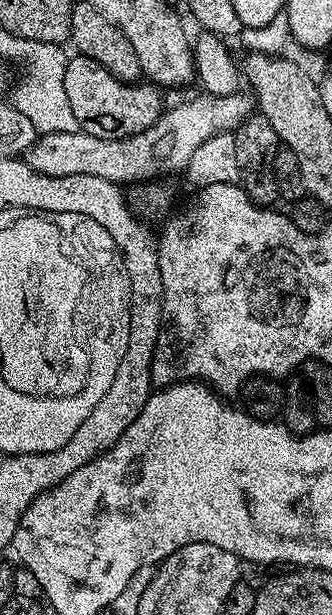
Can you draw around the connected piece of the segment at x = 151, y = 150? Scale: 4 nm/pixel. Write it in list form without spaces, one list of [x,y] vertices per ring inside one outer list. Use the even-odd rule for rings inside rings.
[[[239,90],[227,96],[211,96],[199,94],[195,100],[187,104],[178,104],[175,108],[167,107],[162,116],[148,126],[148,130],[140,130],[140,134],[132,134],[128,138],[96,138],[96,134],[88,134],[81,130],[76,132],[44,132],[35,140],[34,145],[24,154],[24,159],[32,170],[40,174],[48,174],[56,178],[64,178],[68,174],[88,174],[92,178],[104,178],[119,186],[133,186],[139,182],[149,182],[159,178],[170,178],[173,172],[182,172],[190,164],[190,159],[212,138],[215,132],[233,133],[241,124],[256,112],[256,101],[249,91]]]

